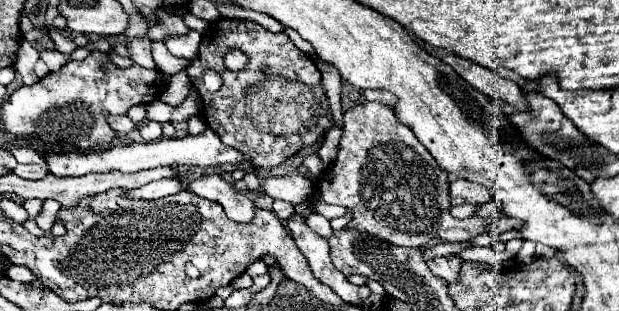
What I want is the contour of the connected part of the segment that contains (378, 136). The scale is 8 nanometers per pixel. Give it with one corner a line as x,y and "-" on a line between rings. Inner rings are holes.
365,102
345,112
337,160
321,174
317,188
327,204
351,208
355,214
369,214
369,234
407,248
421,248
433,238
443,242
471,240
489,232
505,216
505,212
499,212
493,218
453,218
449,214
451,196
447,178
449,174
431,158
411,128
397,120
389,106
-
365,200
369,200
369,212

